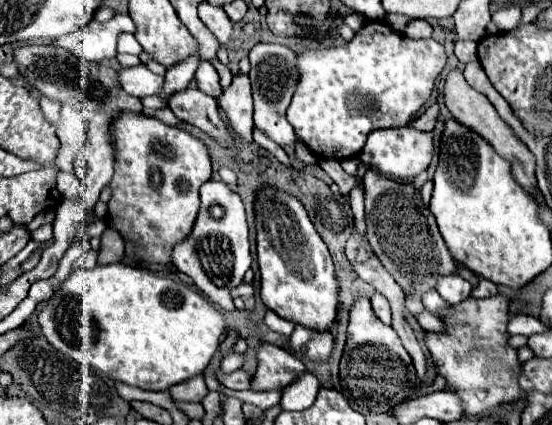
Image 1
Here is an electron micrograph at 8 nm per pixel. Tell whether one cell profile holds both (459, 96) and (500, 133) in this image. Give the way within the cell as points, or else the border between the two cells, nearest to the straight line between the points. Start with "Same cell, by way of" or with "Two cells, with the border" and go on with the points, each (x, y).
Same cell, by way of (480, 111)

